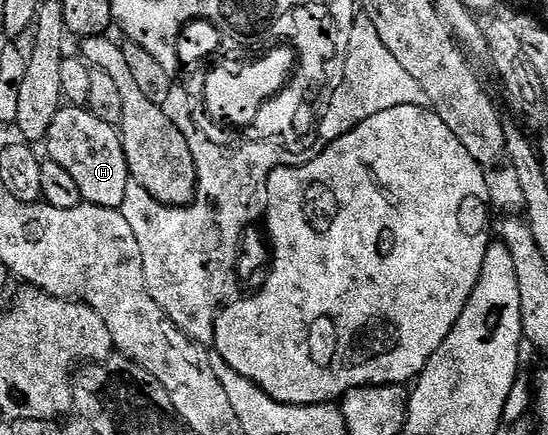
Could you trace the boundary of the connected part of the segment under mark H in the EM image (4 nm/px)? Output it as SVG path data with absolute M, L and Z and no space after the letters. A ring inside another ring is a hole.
M66 105L57 111L55 120L51 120L43 146L49 149L48 161L59 164L59 168L63 168L71 180L75 180L82 203L120 210L131 179L118 127L99 120L99 116L87 108Z

